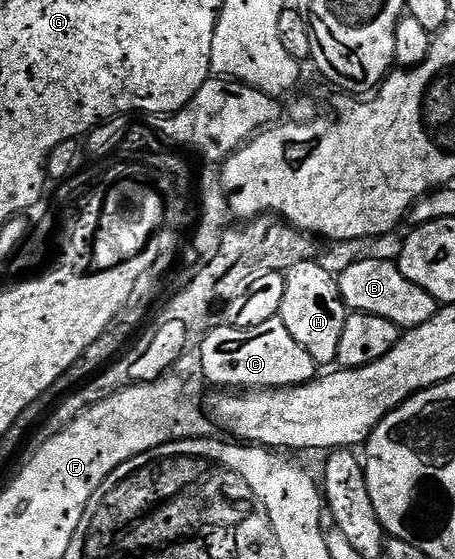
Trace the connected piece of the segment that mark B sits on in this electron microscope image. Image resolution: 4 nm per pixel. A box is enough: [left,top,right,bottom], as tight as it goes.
[338,257,439,331]

